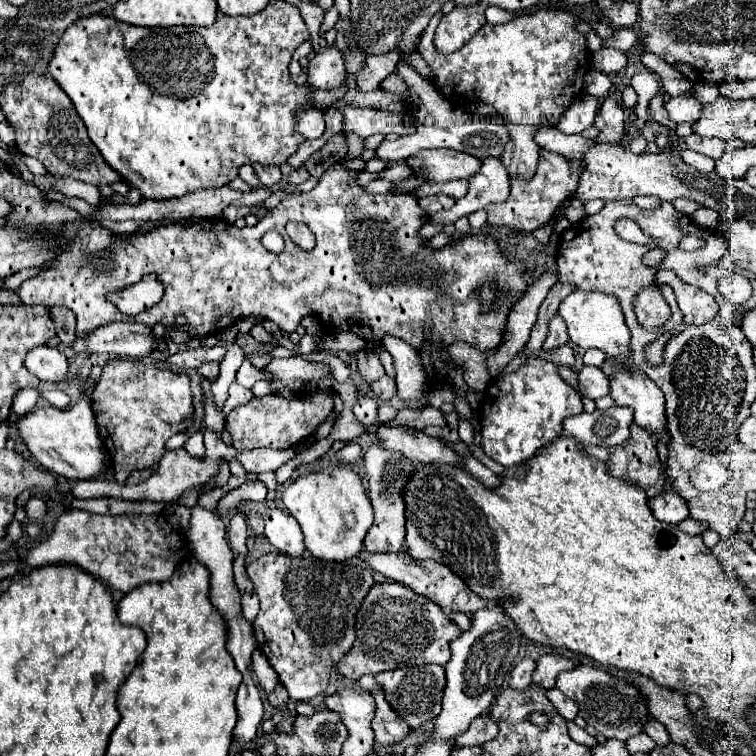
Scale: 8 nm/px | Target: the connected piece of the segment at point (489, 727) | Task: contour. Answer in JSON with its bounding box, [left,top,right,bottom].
[456,716,498,748]

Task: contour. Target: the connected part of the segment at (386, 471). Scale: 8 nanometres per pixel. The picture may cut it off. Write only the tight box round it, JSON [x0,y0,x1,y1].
[364,444,416,552]

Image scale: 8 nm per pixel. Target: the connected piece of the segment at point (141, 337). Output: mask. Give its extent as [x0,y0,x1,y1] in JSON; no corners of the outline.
[74,322,158,356]

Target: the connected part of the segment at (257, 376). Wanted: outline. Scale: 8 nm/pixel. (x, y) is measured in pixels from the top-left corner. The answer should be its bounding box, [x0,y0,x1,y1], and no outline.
[236,360,274,388]

